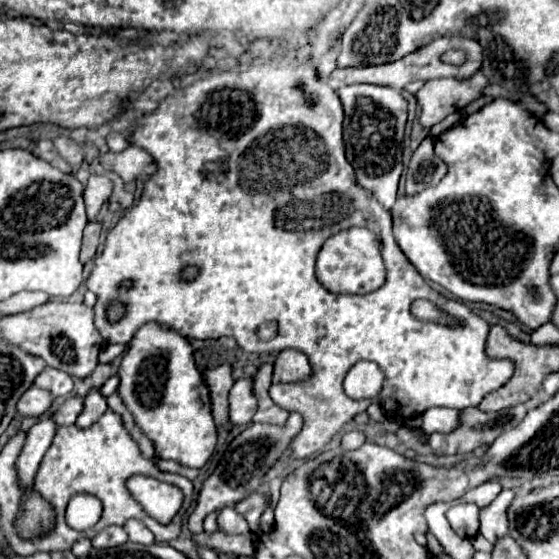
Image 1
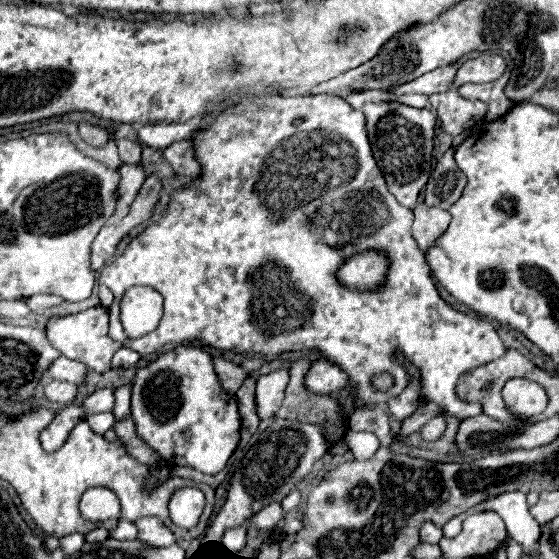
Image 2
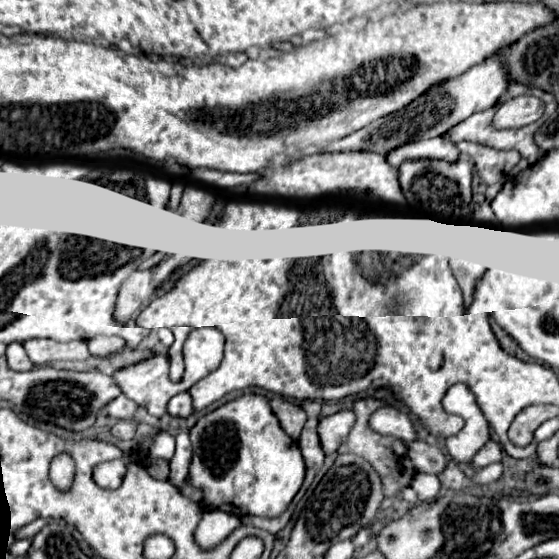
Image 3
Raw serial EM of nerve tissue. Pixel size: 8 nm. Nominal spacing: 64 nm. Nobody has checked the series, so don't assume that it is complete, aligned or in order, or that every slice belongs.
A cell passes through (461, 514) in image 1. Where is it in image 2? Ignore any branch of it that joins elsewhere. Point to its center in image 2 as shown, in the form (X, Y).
(484, 532)

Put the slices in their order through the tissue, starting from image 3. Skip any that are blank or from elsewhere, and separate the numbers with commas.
3, 2, 1

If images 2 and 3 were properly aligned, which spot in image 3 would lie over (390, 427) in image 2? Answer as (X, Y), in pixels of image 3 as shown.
(451, 468)

